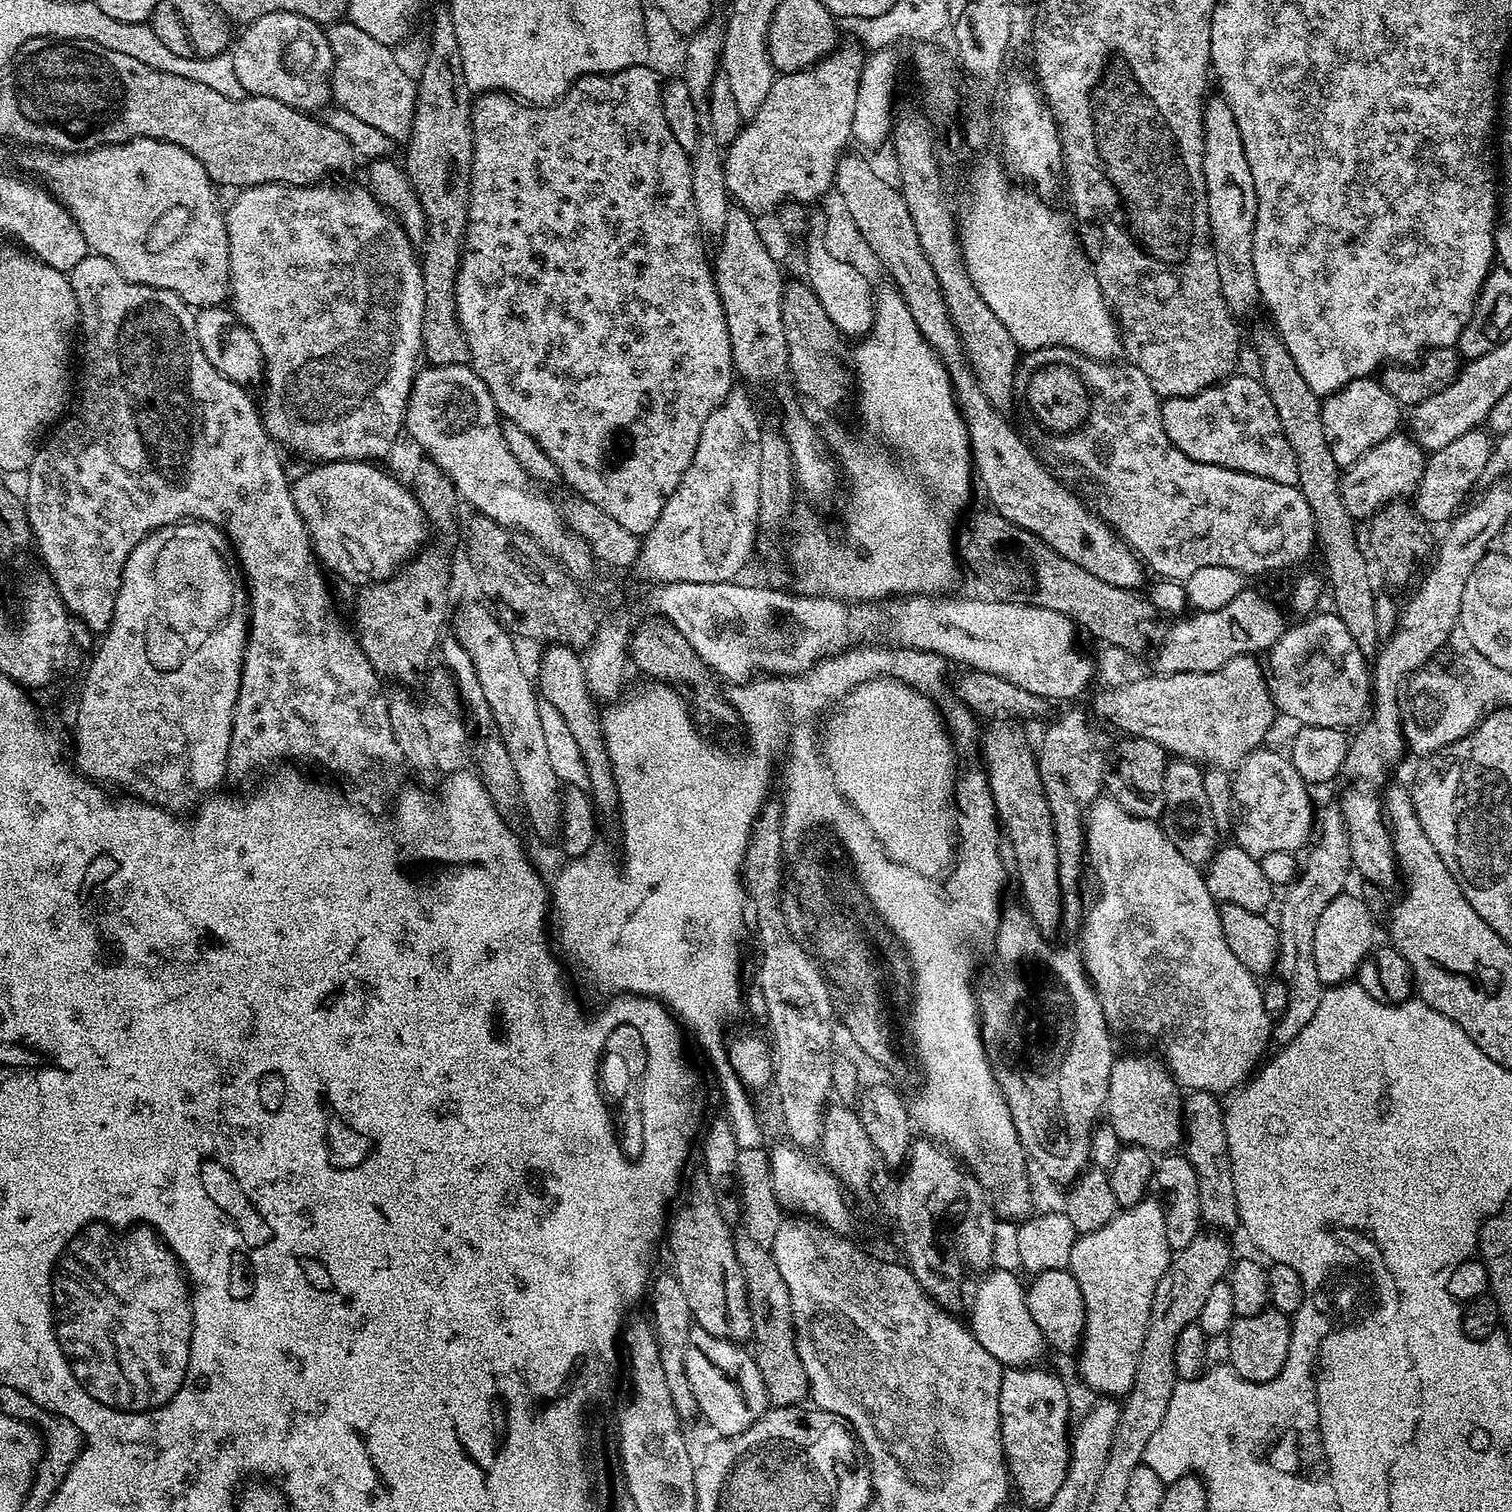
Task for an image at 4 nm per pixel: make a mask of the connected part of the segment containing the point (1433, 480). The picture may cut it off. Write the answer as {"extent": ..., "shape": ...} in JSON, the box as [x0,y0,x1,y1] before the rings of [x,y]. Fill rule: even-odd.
{"extent":[1414,430,1493,526],"shape":[[[1477,430],[1462,434],[1462,438],[1454,438],[1450,446],[1433,451],[1427,457],[1424,476],[1420,479],[1420,486],[1414,493],[1414,507],[1420,513],[1420,517],[1432,526],[1440,523],[1443,525],[1451,521],[1461,511],[1465,501],[1469,499],[1467,498],[1468,491],[1476,483],[1481,483],[1493,449],[1493,437],[1487,431]]]}

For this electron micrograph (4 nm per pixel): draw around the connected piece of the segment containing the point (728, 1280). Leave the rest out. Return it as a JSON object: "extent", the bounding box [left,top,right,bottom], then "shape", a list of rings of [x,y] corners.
{"extent":[666,1174,752,1341],"shape":[[[697,1174],[693,1178],[684,1205],[676,1213],[674,1212],[671,1213],[666,1224],[666,1244],[668,1240],[668,1252],[672,1255],[671,1271],[680,1284],[682,1294],[686,1294],[686,1302],[692,1311],[695,1327],[723,1340],[747,1341],[752,1335],[752,1315],[748,1305],[746,1278],[742,1274],[742,1266],[738,1266],[733,1229],[724,1221],[724,1216],[720,1213],[717,1193],[708,1185],[707,1176]]]}

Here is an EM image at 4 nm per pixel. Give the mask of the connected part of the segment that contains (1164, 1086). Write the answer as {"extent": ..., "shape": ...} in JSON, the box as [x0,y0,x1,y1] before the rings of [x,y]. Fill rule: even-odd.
{"extent":[1105,1056,1183,1152],"shape":[[[1142,1056],[1117,1057],[1111,1068],[1105,1113],[1107,1123],[1121,1143],[1140,1145],[1151,1152],[1168,1152],[1182,1140],[1183,1101],[1171,1073],[1156,1060]]]}

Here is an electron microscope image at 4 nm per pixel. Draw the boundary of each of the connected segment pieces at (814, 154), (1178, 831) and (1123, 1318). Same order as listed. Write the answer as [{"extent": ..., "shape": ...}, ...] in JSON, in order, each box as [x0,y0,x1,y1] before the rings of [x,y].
[{"extent":[724,43,866,214],"shape":[[[859,43],[843,44],[833,48],[830,55],[823,56],[809,68],[777,75],[758,114],[747,121],[727,145],[724,157],[726,186],[729,197],[739,207],[753,214],[772,211],[775,213],[789,202],[808,206],[811,205],[811,200],[833,191],[836,164],[847,149],[844,147],[847,146],[848,139],[851,141],[854,136],[860,69],[866,59],[865,49]]]},{"extent":[1162,759,1218,866],"shape":[[[1169,759],[1164,771],[1162,827],[1170,838],[1170,842],[1174,842],[1178,854],[1182,854],[1182,858],[1186,858],[1186,862],[1197,866],[1207,865],[1218,851],[1218,843],[1216,844],[1218,833],[1214,826],[1213,815],[1210,814],[1203,776],[1201,765],[1197,764],[1195,760]]]},{"extent":[1067,1198,1174,1398],"shape":[[[1146,1198],[1132,1208],[1117,1211],[1115,1218],[1093,1232],[1077,1235],[1070,1250],[1067,1269],[1082,1290],[1082,1302],[1086,1310],[1084,1339],[1080,1341],[1080,1376],[1093,1388],[1096,1394],[1107,1394],[1112,1398],[1124,1398],[1135,1382],[1135,1371],[1150,1320],[1151,1303],[1158,1288],[1158,1282],[1167,1273],[1173,1260],[1174,1249],[1166,1242],[1166,1218],[1164,1206],[1159,1199]]]}]

